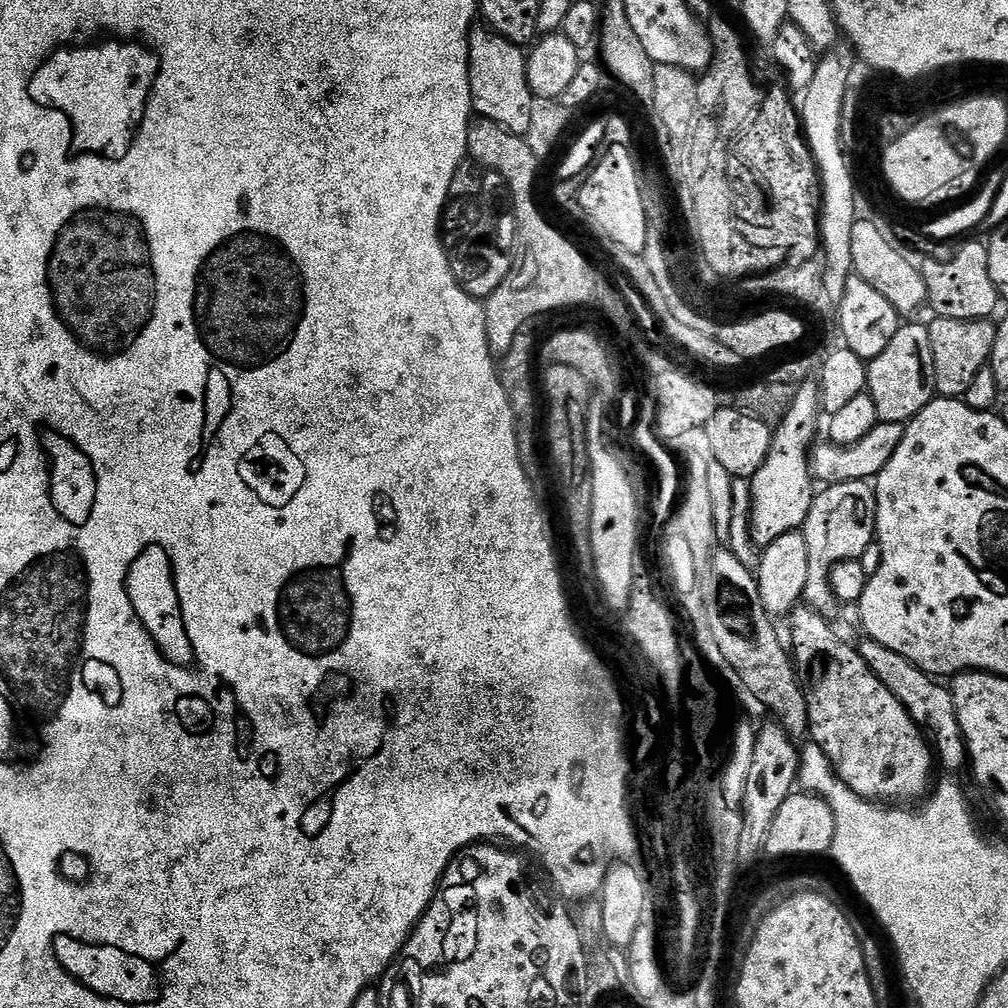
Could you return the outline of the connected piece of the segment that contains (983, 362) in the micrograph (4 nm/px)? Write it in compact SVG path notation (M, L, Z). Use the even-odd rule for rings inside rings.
M936 318L928 324L930 350L934 353L936 391L944 398L963 398L974 374L986 367L994 350L996 324L987 320L951 320Z

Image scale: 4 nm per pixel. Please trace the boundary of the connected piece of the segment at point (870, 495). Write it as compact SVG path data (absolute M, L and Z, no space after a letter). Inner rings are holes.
M867 480L838 482L815 493L809 516L802 527L808 540L810 574L806 574L803 603L821 614L828 614L838 601L832 589L832 571L842 562L859 560L876 540L876 490Z

